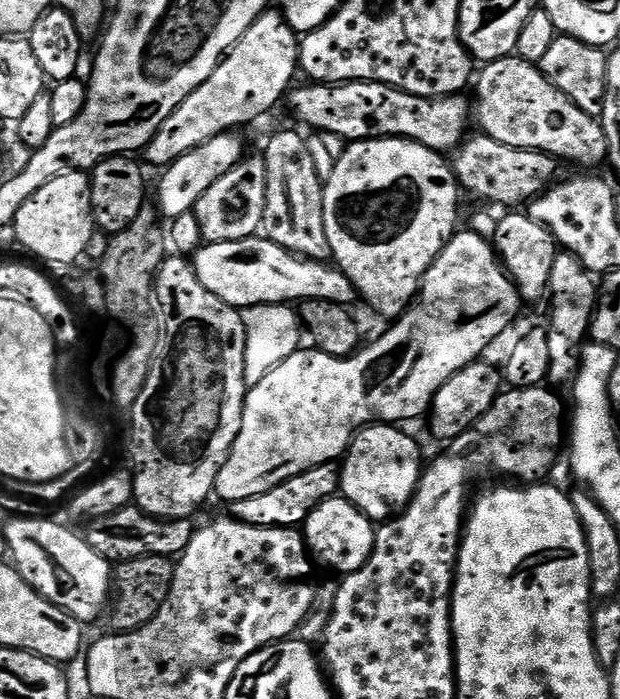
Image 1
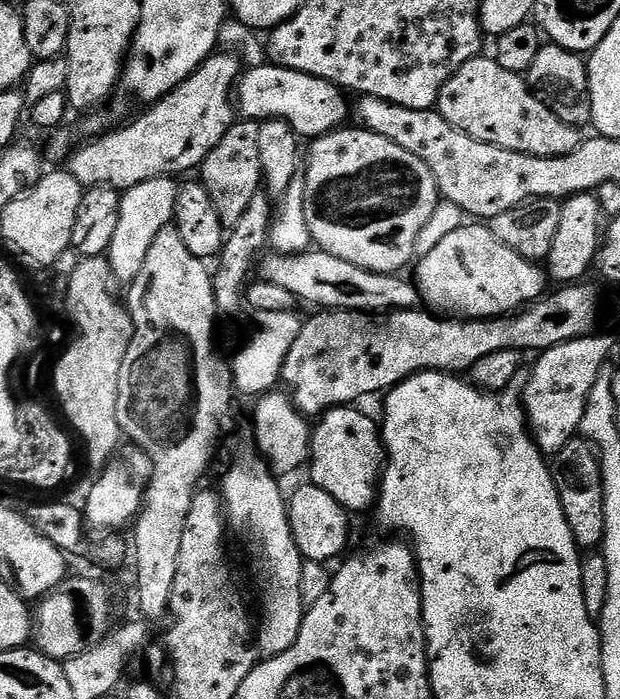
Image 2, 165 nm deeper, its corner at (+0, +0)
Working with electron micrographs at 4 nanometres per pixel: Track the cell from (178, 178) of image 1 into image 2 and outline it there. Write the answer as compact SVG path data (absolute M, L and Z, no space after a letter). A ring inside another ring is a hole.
M159 176L123 193L120 200L118 230L114 233L114 242L106 253L108 260L112 262L112 268L116 271L117 281L135 281L139 277L150 254L150 246L154 246L154 238L158 238L162 229L173 223L181 189L181 185L175 184L176 182L173 177Z

